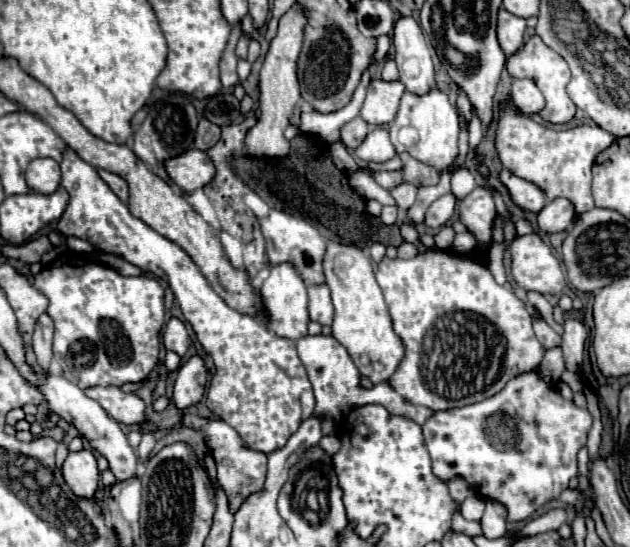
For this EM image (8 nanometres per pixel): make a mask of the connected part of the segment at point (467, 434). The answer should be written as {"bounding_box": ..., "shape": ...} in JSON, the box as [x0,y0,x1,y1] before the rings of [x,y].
{"bounding_box":[422,371,592,521],"shape":[[[526,371],[510,379],[500,393],[486,401],[434,413],[422,425],[422,433],[432,457],[434,475],[440,481],[448,483],[454,477],[462,477],[480,497],[500,501],[508,509],[508,521],[524,521],[544,503],[558,499],[560,493],[568,489],[570,479],[576,477],[576,455],[586,445],[590,427],[592,415],[588,409],[578,407],[572,399],[564,399],[538,371]]]}

